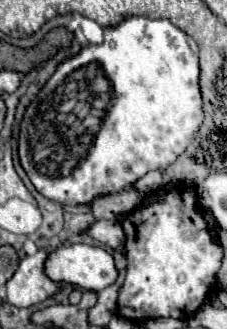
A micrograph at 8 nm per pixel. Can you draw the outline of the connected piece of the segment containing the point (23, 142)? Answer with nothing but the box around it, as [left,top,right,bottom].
[19,16,203,206]

